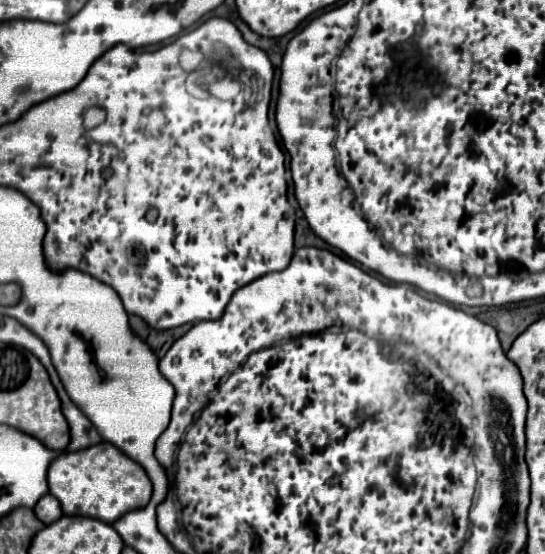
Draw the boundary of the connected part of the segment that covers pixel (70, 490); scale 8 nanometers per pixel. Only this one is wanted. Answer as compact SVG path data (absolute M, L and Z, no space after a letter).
M100 442L78 452L62 452L48 468L48 488L62 504L64 514L80 514L116 522L130 510L142 508L152 496L152 482L144 468L110 442Z

